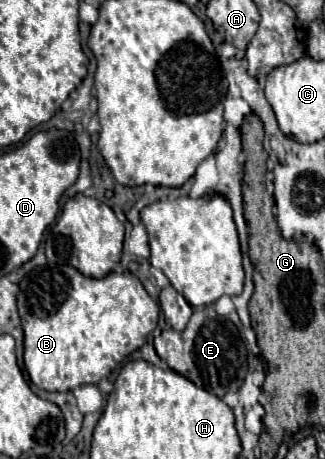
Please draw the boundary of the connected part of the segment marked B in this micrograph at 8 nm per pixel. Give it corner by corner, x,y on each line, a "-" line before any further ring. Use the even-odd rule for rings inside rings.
39,266
19,284
17,308
25,332
23,364
35,386
49,392
67,392
81,384
97,384
131,352
147,342
159,318
159,306
131,272
111,272
105,278
87,278
73,266

